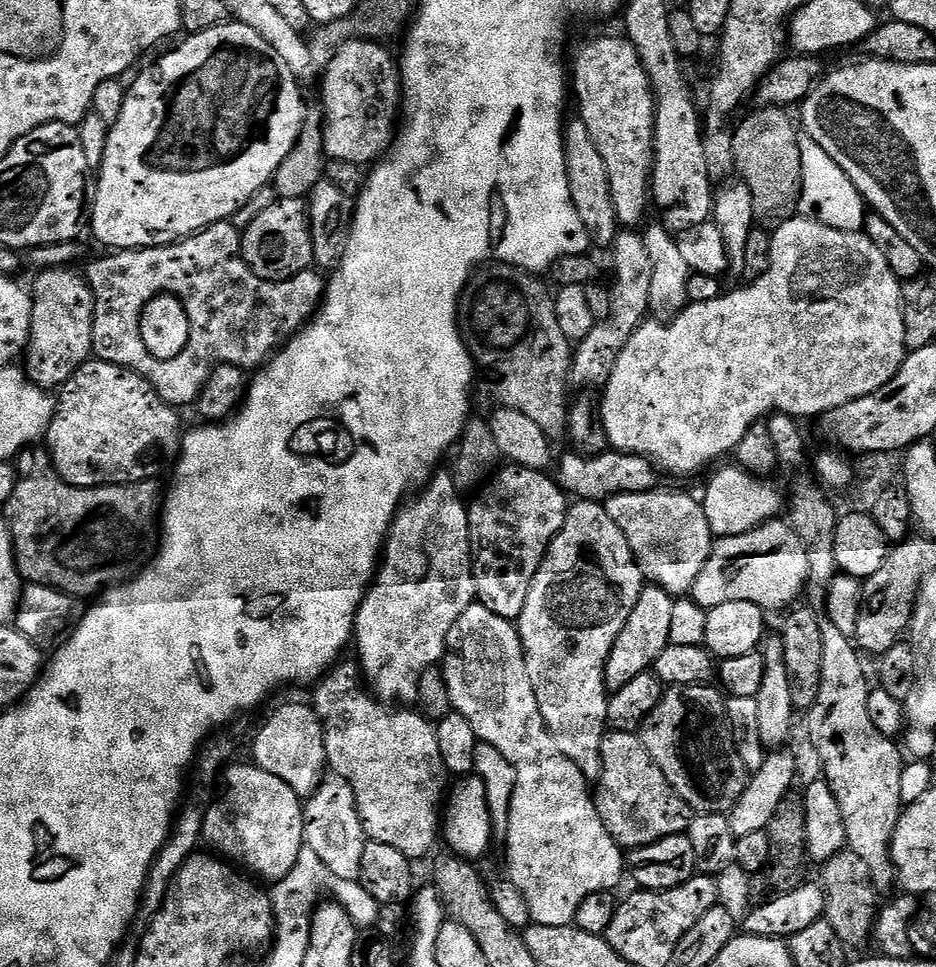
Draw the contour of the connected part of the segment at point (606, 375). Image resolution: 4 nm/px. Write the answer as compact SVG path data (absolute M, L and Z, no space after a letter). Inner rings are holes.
M636 230L617 231L614 241L616 248L616 277L610 283L612 301L608 307L607 316L603 317L575 345L572 353L572 375L570 377L577 389L592 390L597 386L607 384L614 366L618 363L618 354L630 342L630 338L637 332L649 315L650 309L650 281L654 275L654 266L650 262L650 253L646 250L643 235ZM597 384L597 386L595 385Z

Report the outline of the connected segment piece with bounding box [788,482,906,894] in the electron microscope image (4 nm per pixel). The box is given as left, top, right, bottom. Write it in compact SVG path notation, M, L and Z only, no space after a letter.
M802 482L797 486L793 500L789 501L789 510L789 523L806 546L806 604L818 618L822 635L822 682L814 706L806 712L808 732L816 743L816 752L820 755L821 766L824 767L823 779L827 780L834 799L838 801L842 826L846 826L847 851L858 854L866 861L866 866L870 866L870 878L877 893L884 894L891 890L892 884L894 888L897 883L896 870L892 867L892 835L905 807L902 802L902 770L906 760L897 741L882 734L882 730L874 726L874 718L870 718L870 683L864 677L861 653L853 637L842 634L842 630L838 630L838 626L830 622L828 592L839 571L834 558L834 538L837 537L839 513L827 496L810 482Z

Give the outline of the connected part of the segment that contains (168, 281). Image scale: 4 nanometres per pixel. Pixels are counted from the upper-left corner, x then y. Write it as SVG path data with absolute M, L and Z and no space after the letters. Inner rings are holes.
M230 222L223 224L212 224L208 228L203 228L200 232L194 232L190 236L185 236L183 240L177 240L174 244L163 244L157 248L126 248L123 250L113 251L108 256L100 256L86 271L86 279L90 290L94 294L94 326L92 327L92 350L97 360L105 360L106 362L114 362L114 366L122 366L134 370L138 374L142 374L142 378L146 378L156 390L158 394L168 404L177 410L184 410L184 407L195 405L196 399L200 396L202 386L206 386L206 378L210 378L210 374L217 368L219 364L233 364L245 370L256 370L268 363L272 359L274 353L283 348L287 344L291 336L296 335L305 324L311 321L316 314L316 309L320 307L324 299L324 290L326 280L315 267L308 267L304 272L296 272L292 276L281 279L258 278L258 274L254 274L254 270L250 270L250 266L246 266L246 262L240 257L240 237L241 229L234 227ZM163 292L168 292L172 296L178 297L182 302L182 306L186 306L186 314L190 318L190 342L186 342L186 350L182 350L182 354L178 354L178 358L154 358L154 354L150 354L150 350L146 350L146 342L142 342L142 334L140 333L140 315L142 310L156 296L161 296Z

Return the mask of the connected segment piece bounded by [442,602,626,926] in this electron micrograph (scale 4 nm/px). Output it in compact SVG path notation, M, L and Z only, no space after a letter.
M479 602L472 603L464 611L462 618L458 618L458 622L454 622L454 630L450 630L450 634L448 635L448 650L444 653L442 667L444 677L446 678L446 686L450 690L452 707L467 718L470 726L474 726L474 734L477 741L485 744L495 744L498 750L502 750L504 757L507 760L513 761L516 765L516 785L514 786L514 798L510 802L510 822L508 823L508 835L506 837L506 843L508 843L507 879L512 880L514 886L518 886L518 890L522 890L522 898L526 898L526 906L530 906L533 924L566 926L573 923L578 914L578 906L582 906L584 899L590 898L590 894L594 894L595 892L615 889L615 884L623 876L626 876L626 856L622 851L621 845L617 844L614 837L608 833L606 826L602 822L602 818L598 814L596 801L593 793L590 791L589 781L585 780L582 770L578 770L578 766L574 766L574 762L570 758L559 754L553 754L553 756L520 756L520 751L530 751L532 744L551 745L553 738L552 732L548 729L546 722L542 718L542 710L538 706L538 698L534 694L534 682L530 682L530 670L526 670L524 643L520 637L519 627L513 621L494 614L494 610L490 610L486 605Z

